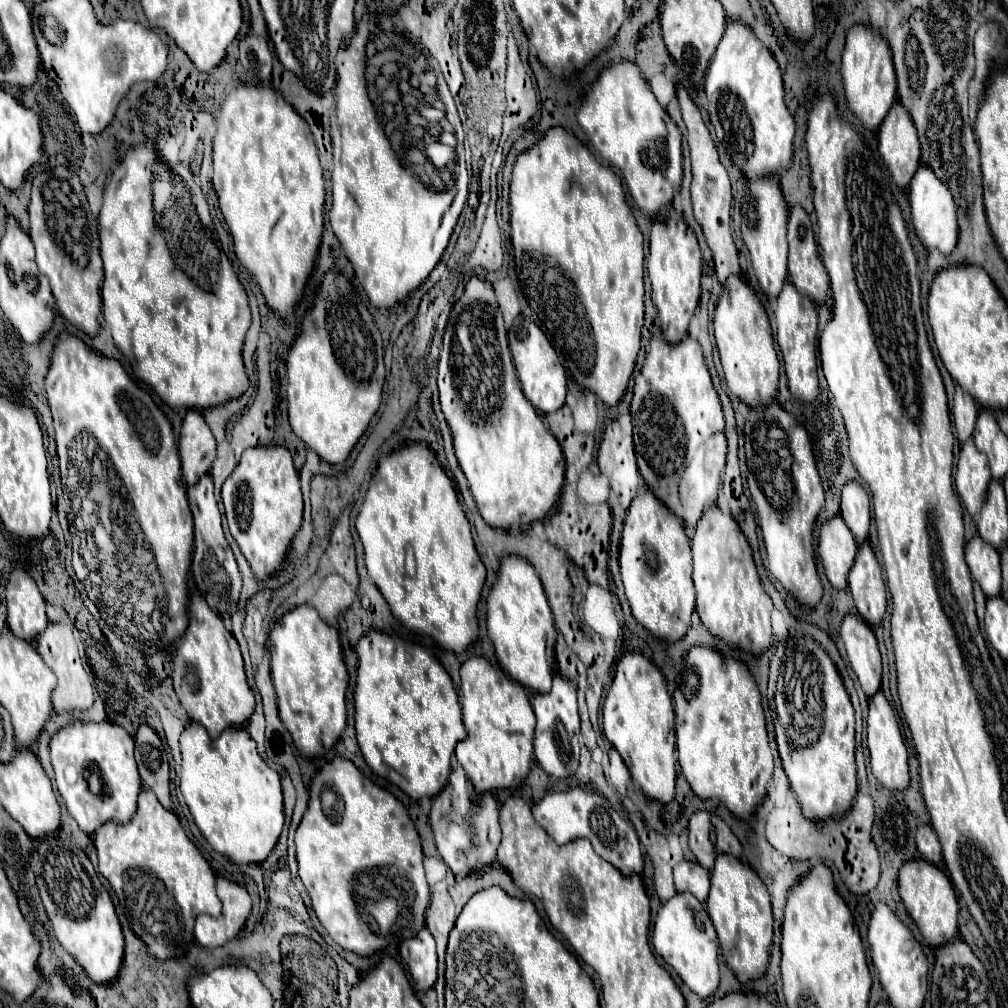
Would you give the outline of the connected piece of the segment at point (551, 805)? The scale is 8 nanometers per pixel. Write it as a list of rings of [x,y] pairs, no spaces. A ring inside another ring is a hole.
[[[572,787],[568,791],[548,791],[540,803],[532,805],[532,813],[538,823],[552,835],[552,839],[556,839],[556,843],[568,843],[576,837],[586,837],[592,843],[596,855],[614,865],[622,875],[628,877],[642,871],[644,857],[634,825],[620,817],[602,795],[594,793],[594,789]]]

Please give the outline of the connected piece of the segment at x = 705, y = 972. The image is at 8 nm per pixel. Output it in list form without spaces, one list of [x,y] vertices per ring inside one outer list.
[[[676,893],[674,899],[662,903],[656,915],[652,931],[654,951],[670,965],[676,975],[700,997],[710,997],[720,983],[718,971],[718,939],[710,919],[704,913],[704,905],[690,893]]]

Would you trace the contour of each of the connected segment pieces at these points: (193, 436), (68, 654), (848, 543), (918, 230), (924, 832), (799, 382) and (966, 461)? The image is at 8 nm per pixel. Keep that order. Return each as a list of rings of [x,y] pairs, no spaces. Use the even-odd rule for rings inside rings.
[[[188,411],[182,423],[178,451],[182,459],[182,475],[188,485],[194,485],[202,475],[208,475],[216,459],[214,435],[200,411]]]
[[[50,623],[46,627],[46,631],[42,631],[38,635],[36,641],[36,651],[40,653],[40,657],[44,659],[44,663],[54,671],[54,675],[58,677],[58,687],[54,691],[54,709],[56,713],[64,713],[64,711],[88,711],[94,703],[94,693],[92,693],[92,675],[84,669],[84,663],[80,659],[78,653],[78,645],[74,641],[72,629],[60,623]]]
[[[840,515],[820,527],[818,553],[824,563],[824,573],[834,589],[848,587],[848,573],[854,565],[856,551],[858,545]]]
[[[920,165],[916,175],[908,185],[908,201],[912,213],[912,227],[918,239],[926,249],[938,249],[942,255],[950,255],[958,241],[958,223],[956,223],[956,205],[948,187],[938,181],[938,177],[930,171],[930,167]]]
[[[930,825],[918,827],[918,831],[916,831],[916,847],[918,847],[924,861],[928,861],[932,865],[940,865],[940,861],[942,861],[940,843],[938,843],[938,837],[936,837],[936,833],[934,833],[934,829]]]
[[[786,281],[778,295],[778,307],[774,315],[776,315],[776,341],[782,349],[790,393],[802,403],[812,403],[818,397],[818,373],[816,373],[818,311],[816,311],[816,303],[812,299],[806,299],[806,295],[800,295],[796,287]]]
[[[970,439],[960,451],[954,485],[956,485],[956,491],[966,507],[966,513],[970,515],[972,523],[978,523],[978,513],[980,513],[984,493],[986,493],[990,479],[992,479],[992,475],[988,469],[988,459],[986,459],[986,455],[982,455],[976,449],[974,441]]]

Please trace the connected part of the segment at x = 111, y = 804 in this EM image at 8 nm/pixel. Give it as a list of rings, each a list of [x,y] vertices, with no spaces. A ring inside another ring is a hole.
[[[74,721],[70,727],[58,731],[52,741],[50,741],[50,757],[52,757],[52,765],[54,765],[54,773],[56,773],[56,785],[60,795],[64,797],[66,809],[68,813],[76,819],[78,827],[92,835],[100,825],[114,821],[114,823],[128,823],[134,817],[136,811],[136,799],[142,791],[142,781],[138,775],[138,767],[134,761],[134,739],[116,723],[104,721],[104,723],[80,723]],[[90,765],[96,765],[100,771],[100,779],[104,781],[104,785],[108,785],[108,793],[104,795],[96,795],[88,789],[88,781],[86,781],[86,771],[90,769]]]

